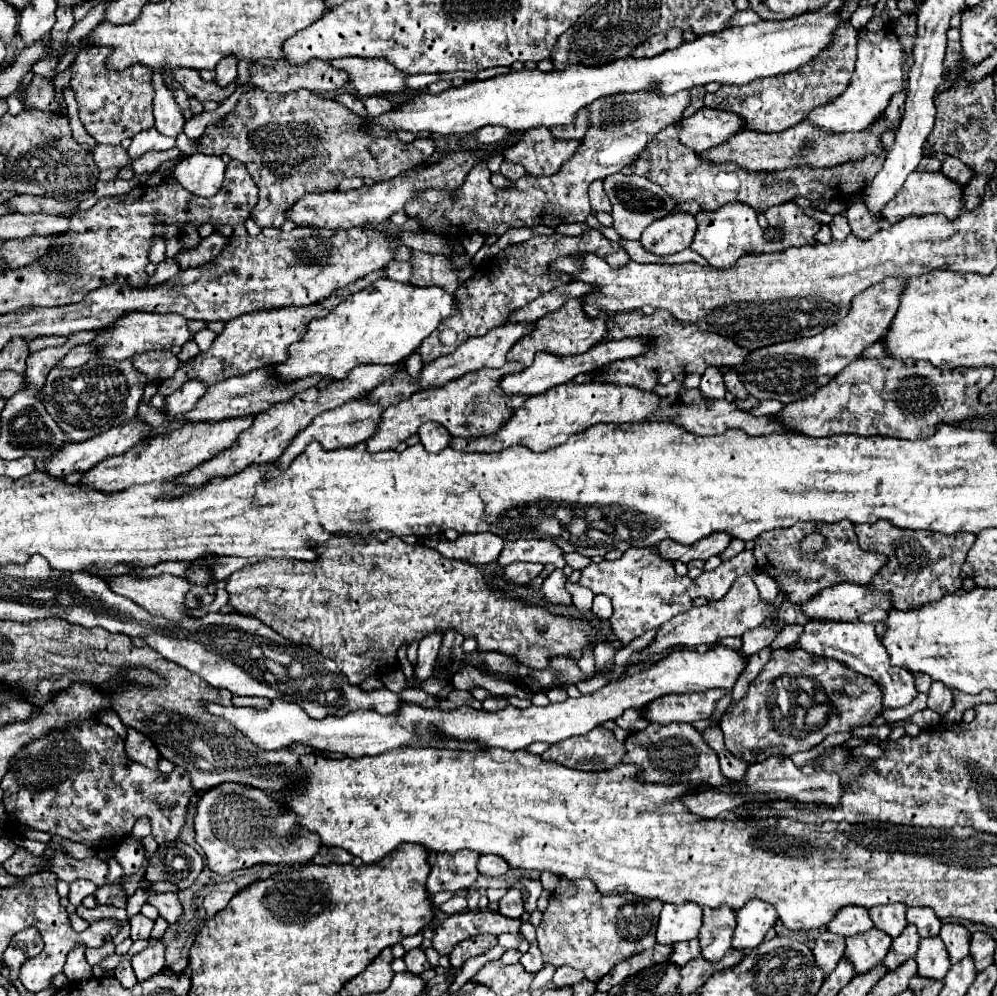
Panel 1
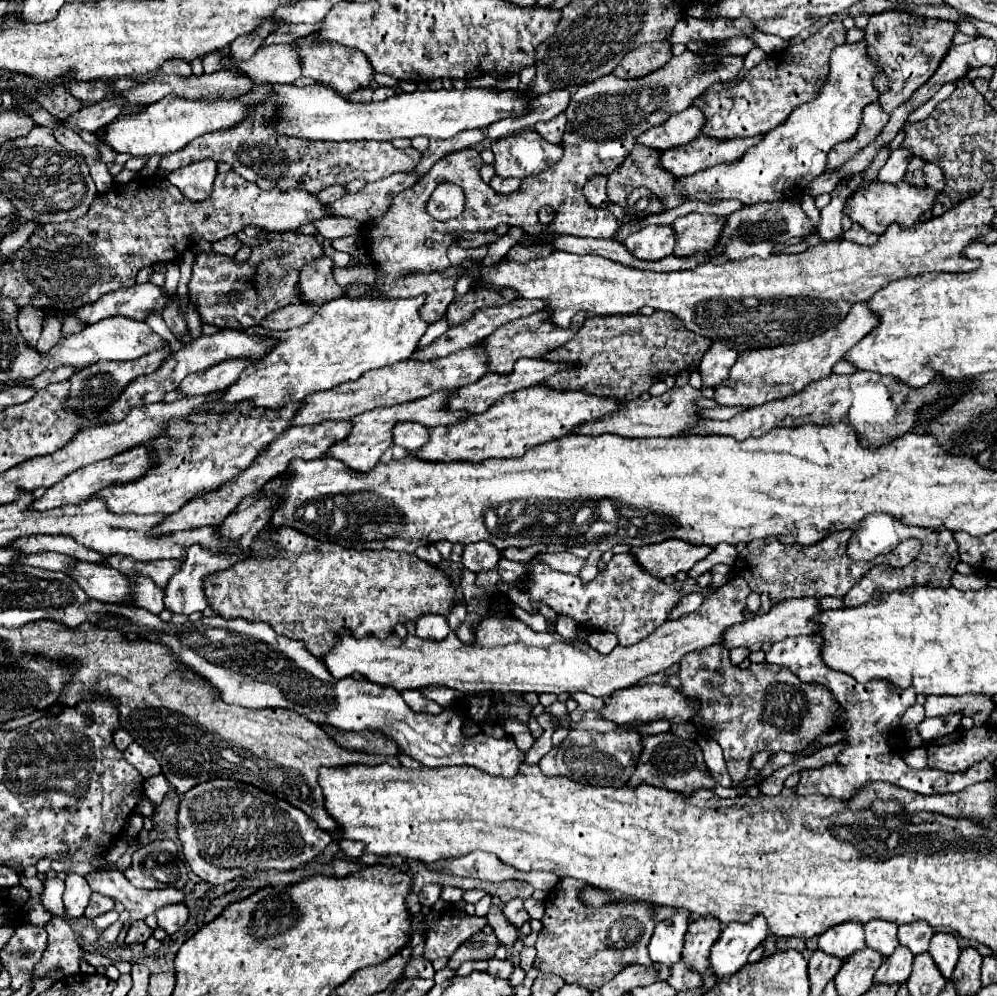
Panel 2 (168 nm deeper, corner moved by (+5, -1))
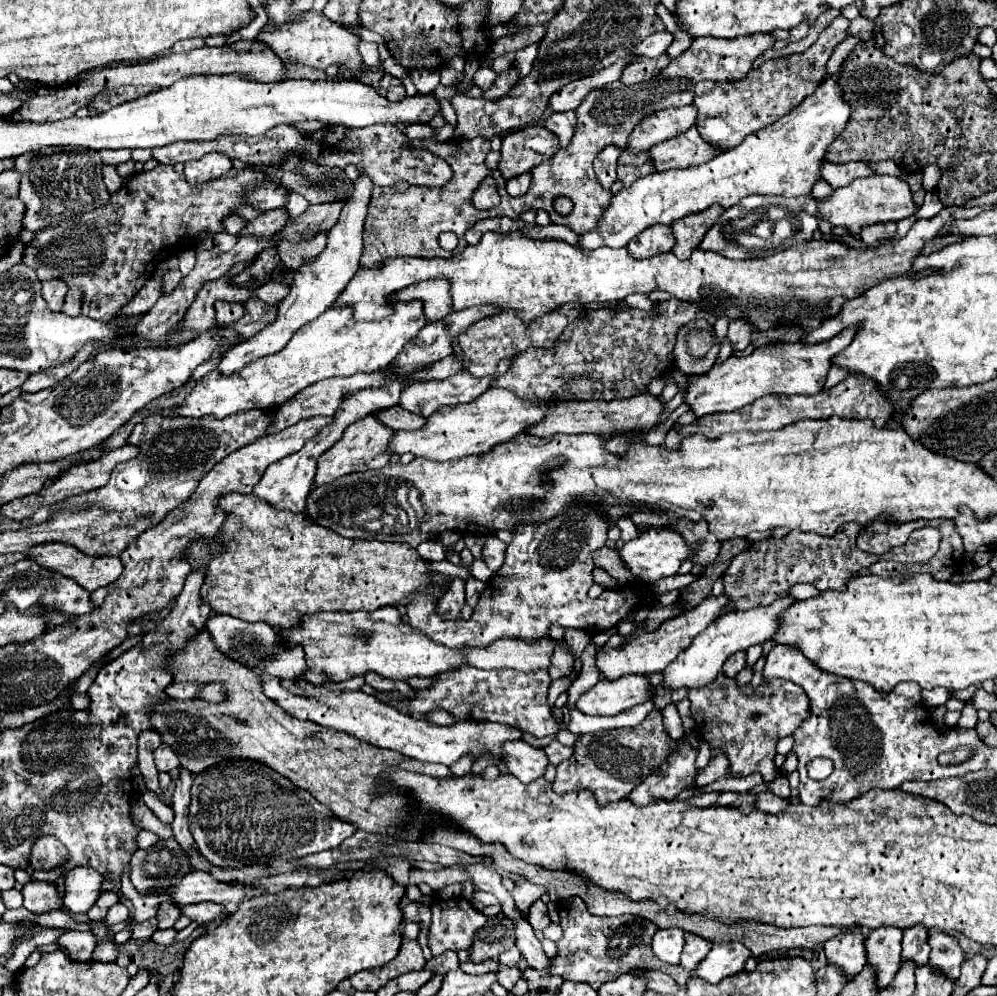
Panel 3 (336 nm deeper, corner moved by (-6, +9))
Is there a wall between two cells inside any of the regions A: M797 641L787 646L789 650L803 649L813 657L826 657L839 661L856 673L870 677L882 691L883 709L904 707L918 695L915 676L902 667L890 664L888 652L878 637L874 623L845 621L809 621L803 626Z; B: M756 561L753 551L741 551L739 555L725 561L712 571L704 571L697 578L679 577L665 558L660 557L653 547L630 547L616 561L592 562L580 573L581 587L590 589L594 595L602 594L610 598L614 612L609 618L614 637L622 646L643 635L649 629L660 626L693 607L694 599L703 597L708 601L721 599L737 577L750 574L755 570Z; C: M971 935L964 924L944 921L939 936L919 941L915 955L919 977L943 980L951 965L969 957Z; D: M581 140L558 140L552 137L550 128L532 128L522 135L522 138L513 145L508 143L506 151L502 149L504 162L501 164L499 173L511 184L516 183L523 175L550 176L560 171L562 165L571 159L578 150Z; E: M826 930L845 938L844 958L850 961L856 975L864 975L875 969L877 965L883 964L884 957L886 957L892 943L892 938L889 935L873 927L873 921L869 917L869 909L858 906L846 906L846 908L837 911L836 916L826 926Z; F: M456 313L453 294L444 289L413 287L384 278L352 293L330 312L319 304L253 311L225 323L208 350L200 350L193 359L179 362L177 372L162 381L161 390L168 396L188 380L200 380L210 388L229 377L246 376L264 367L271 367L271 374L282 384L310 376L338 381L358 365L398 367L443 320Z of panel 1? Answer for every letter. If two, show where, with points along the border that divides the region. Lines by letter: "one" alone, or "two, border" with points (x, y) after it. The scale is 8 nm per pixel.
A: one
B: one
C: two, border (939, 935), (946, 950), (951, 964)
D: two, border (504, 160), (519, 164), (526, 173)
E: two, border (872, 925), (864, 932), (845, 938)
F: two, border (327, 314), (312, 319), (301, 339), (287, 349), (287, 356), (270, 366)

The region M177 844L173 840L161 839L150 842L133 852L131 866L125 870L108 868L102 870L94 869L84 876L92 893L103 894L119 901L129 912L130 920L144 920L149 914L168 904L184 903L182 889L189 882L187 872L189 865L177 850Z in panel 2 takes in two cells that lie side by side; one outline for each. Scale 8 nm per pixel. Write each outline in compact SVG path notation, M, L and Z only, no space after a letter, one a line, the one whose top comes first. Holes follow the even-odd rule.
M173 840L150 842L133 852L131 866L123 870L132 886L140 889L184 889L189 865Z
M118 868L94 869L84 876L92 893L103 894L119 901L129 912L130 920L144 920L149 914L168 904L184 903L182 889L165 887L162 889L140 889L131 882Z

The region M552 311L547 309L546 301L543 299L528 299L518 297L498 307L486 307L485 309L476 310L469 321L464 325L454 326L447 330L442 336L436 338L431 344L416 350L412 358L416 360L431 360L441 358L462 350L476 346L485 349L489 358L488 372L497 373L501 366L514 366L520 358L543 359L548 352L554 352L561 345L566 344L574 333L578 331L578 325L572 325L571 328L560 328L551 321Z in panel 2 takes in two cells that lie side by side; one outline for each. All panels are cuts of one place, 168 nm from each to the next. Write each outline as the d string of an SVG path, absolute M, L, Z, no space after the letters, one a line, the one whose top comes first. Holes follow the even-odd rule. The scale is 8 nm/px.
M518 297L513 300L513 302L509 302L509 304L505 304L504 306L486 307L485 309L476 310L476 313L473 313L472 318L464 322L464 325L454 326L454 328L447 330L442 336L439 336L439 338L436 338L435 341L426 346L426 348L416 350L416 352L412 354L412 358L416 360L431 360L447 356L452 352L456 352L456 350L476 346L478 343L481 343L481 341L485 341L485 338L490 337L500 326L517 321L519 318L536 314L536 312L546 308L546 301L543 301L543 299Z
M546 309L529 315L525 318L504 324L498 330L485 338L485 341L478 343L479 347L485 349L489 358L488 372L497 373L501 366L514 366L520 358L536 358L543 359L543 356L548 352L554 352L561 345L566 344L570 338L573 338L574 333L578 331L578 325L572 325L571 328L560 328L551 321L552 311Z

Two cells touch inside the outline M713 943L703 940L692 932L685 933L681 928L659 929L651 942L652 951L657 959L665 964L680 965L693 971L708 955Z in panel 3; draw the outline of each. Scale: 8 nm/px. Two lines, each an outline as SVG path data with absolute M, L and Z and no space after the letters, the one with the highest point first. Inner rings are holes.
M681 928L659 929L652 938L651 948L657 959L665 964L679 965L684 943L685 930Z
M692 932L685 933L684 949L681 952L679 965L689 971L696 969L696 966L708 955L713 943L703 940Z

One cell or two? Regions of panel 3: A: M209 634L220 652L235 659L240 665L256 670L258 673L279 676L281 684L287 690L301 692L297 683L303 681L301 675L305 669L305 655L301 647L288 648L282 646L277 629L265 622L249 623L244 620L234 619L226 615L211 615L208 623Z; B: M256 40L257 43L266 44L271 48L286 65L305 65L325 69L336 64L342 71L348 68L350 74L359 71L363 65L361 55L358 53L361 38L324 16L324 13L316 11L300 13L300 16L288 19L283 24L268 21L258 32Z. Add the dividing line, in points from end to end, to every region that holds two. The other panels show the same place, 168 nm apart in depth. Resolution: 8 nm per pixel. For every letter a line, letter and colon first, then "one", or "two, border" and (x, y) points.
A: one
B: one

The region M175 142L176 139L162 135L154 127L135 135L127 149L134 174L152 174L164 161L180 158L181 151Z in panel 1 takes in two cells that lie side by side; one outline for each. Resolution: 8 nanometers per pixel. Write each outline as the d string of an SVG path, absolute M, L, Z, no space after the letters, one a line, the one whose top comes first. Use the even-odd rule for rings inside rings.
M156 128L145 129L135 135L132 144L127 149L127 156L131 161L150 151L167 151L176 145L176 139L162 135Z
M177 147L167 151L150 151L131 161L131 167L134 174L152 174L162 166L162 163L167 160L176 160L181 157L181 151Z

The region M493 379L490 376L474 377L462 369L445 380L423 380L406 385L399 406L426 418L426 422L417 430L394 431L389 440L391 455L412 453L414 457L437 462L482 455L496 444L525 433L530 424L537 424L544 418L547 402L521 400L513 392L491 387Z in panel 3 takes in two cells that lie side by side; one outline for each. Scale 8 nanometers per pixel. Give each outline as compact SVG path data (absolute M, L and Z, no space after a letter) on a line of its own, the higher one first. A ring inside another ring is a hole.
M463 370L445 380L423 380L402 389L399 406L424 418L442 407L468 404L491 388L494 377L474 377Z
M488 388L468 404L442 407L426 418L424 426L411 431L394 431L389 440L389 452L426 458L437 462L451 461L466 456L482 455L496 444L512 440L527 431L530 424L537 424L544 418L547 402L529 402L517 398L513 392L503 388Z

